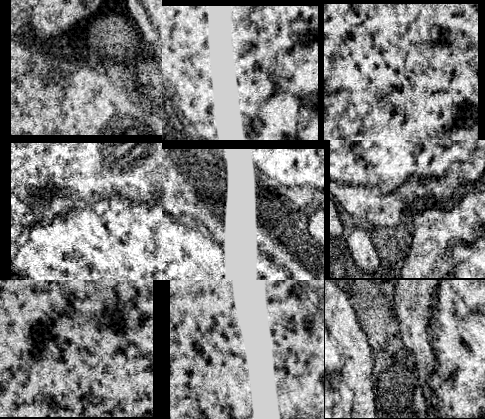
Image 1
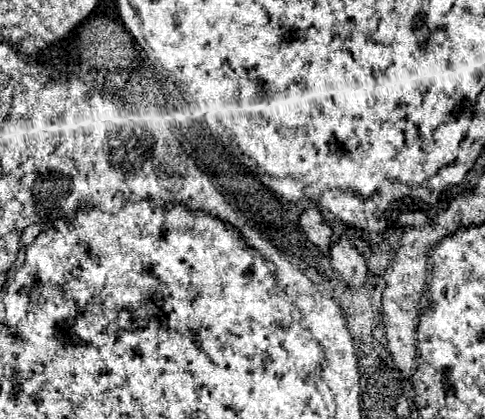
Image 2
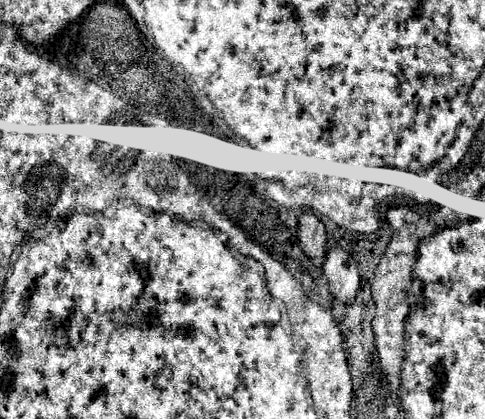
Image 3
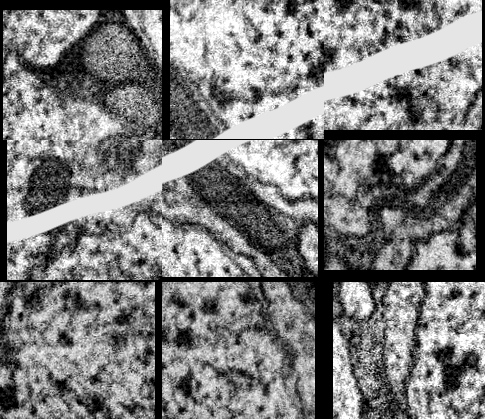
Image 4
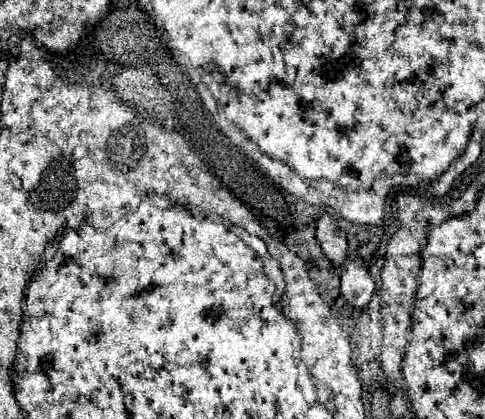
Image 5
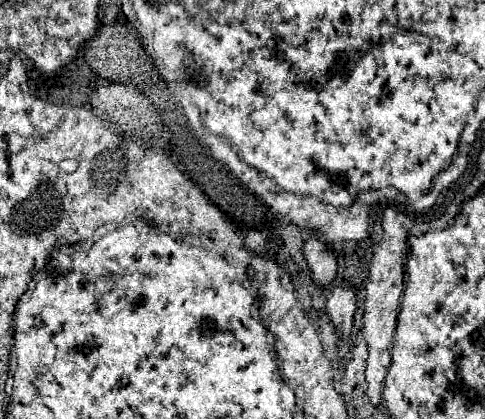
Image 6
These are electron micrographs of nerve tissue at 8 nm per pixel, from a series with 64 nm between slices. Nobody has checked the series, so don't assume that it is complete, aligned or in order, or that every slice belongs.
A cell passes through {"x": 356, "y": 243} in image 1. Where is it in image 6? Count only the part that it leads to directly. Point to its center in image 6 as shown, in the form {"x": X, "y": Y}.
{"x": 341, "y": 307}

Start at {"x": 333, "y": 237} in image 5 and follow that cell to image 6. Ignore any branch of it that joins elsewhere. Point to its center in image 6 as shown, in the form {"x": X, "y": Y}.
{"x": 322, "y": 262}

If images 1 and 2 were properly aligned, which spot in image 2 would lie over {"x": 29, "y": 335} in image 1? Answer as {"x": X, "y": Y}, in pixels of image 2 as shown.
{"x": 53, "y": 335}

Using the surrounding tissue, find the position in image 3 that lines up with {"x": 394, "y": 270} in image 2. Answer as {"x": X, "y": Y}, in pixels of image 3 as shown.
{"x": 386, "y": 269}

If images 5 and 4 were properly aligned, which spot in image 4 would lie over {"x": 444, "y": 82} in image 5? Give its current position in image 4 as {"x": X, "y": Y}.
{"x": 430, "y": 95}

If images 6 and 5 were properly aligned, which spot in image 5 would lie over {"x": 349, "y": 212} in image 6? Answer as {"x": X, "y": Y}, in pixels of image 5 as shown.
{"x": 362, "y": 198}

